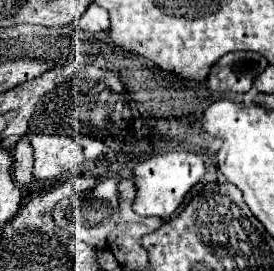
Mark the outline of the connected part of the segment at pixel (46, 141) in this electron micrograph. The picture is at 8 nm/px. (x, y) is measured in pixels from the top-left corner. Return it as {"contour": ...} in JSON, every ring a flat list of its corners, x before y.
{"contour":[[32,134,30,136,34,148,34,178,48,180,58,178,66,172,74,172,84,162,82,146,72,136,46,136]]}

